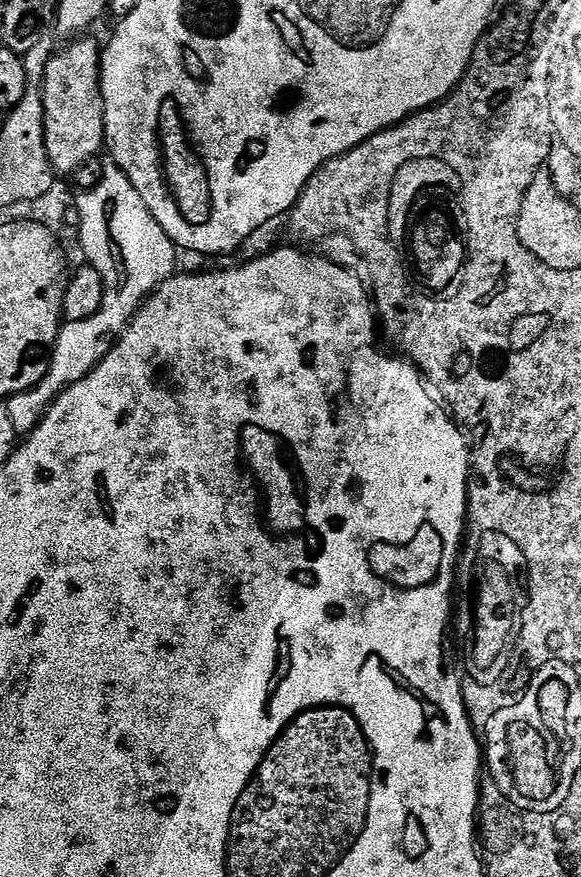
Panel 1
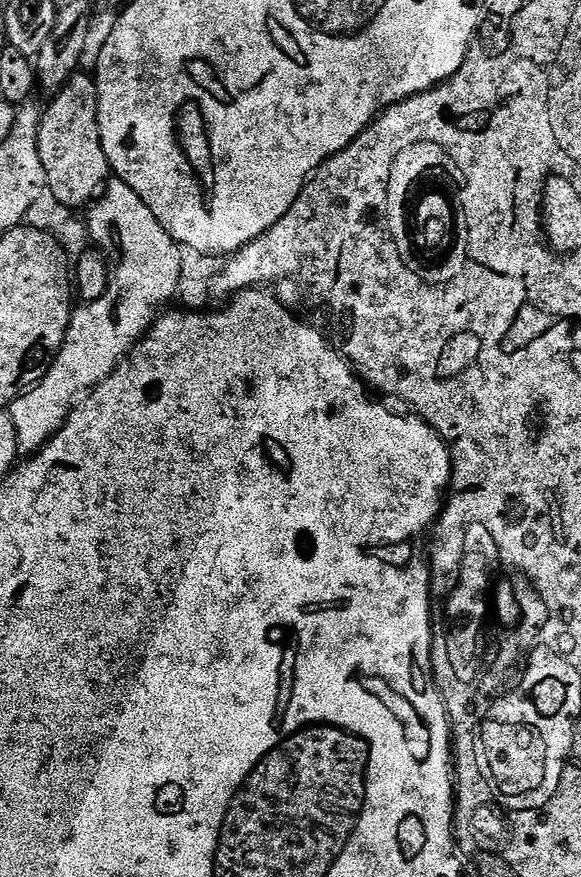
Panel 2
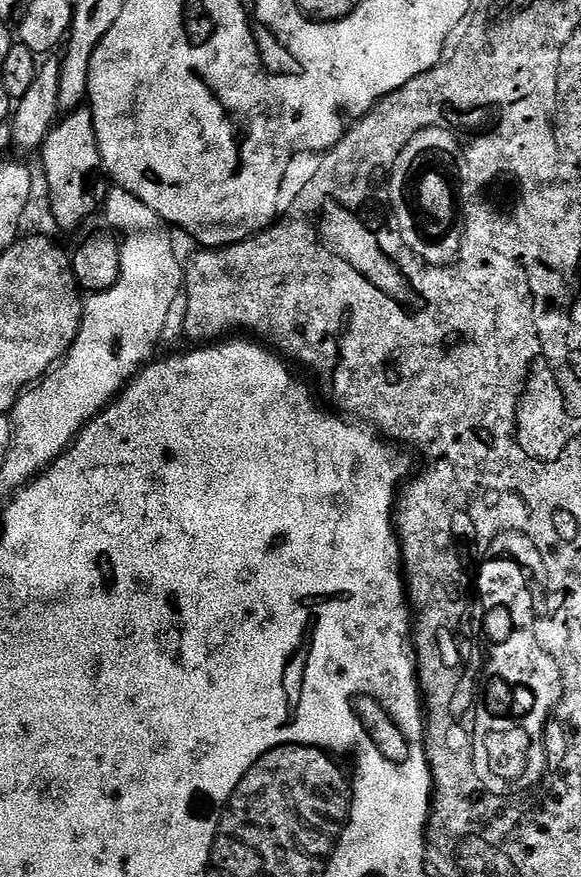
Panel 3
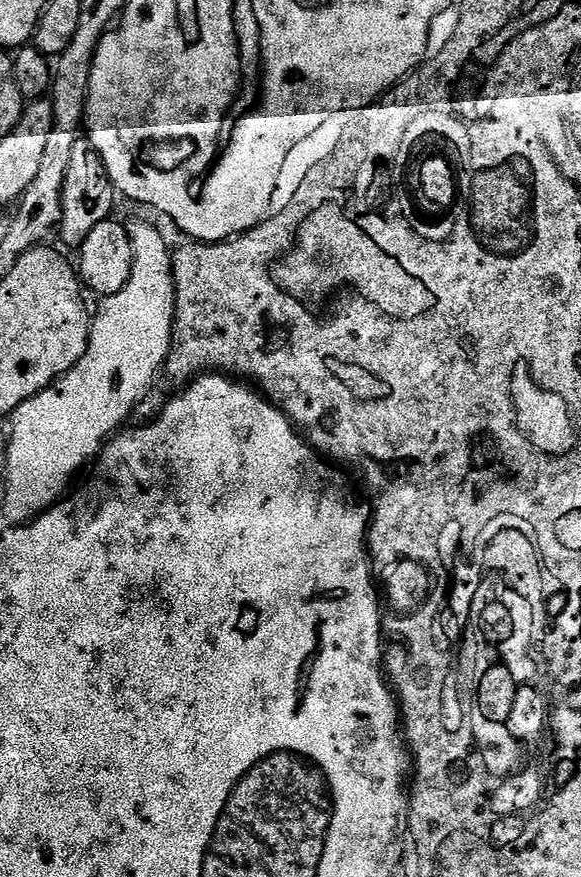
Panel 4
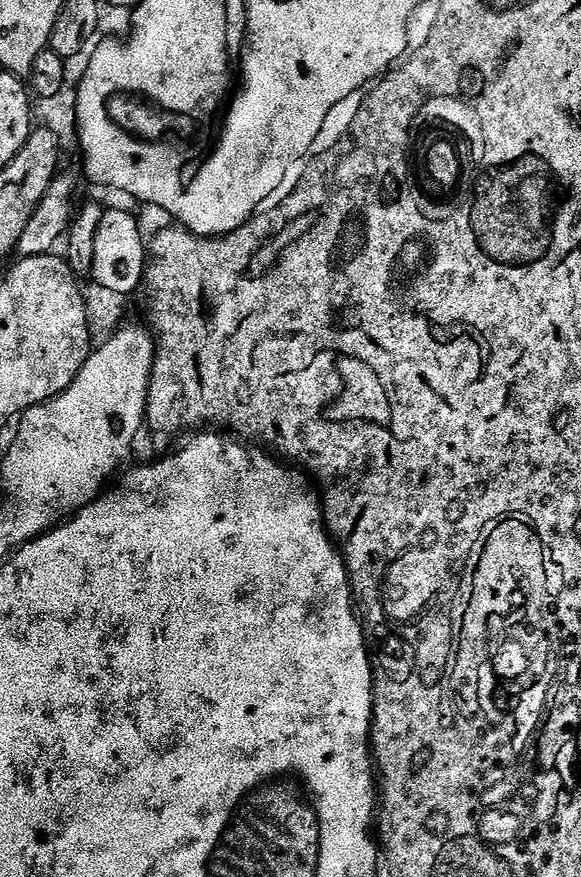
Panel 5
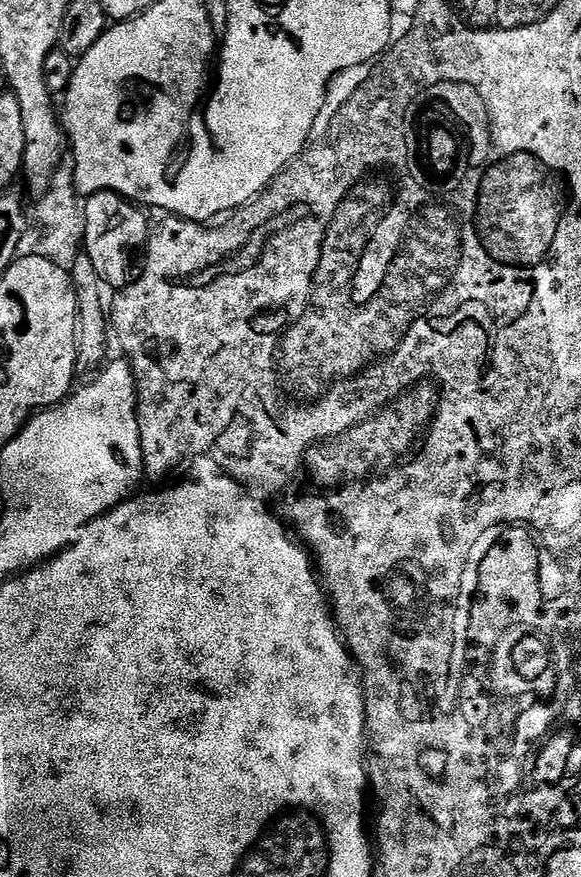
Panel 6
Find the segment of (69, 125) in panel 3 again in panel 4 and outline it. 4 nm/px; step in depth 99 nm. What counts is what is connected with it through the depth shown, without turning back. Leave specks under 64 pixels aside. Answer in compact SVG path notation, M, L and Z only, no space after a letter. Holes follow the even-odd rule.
M81 138L74 146L74 155L70 158L70 166L66 172L66 182L62 190L62 218L58 229L58 240L65 244L65 249L78 250L90 238L94 226L98 222L109 219L113 215L112 207L118 201L116 187L108 176L102 158L92 148L92 143Z

